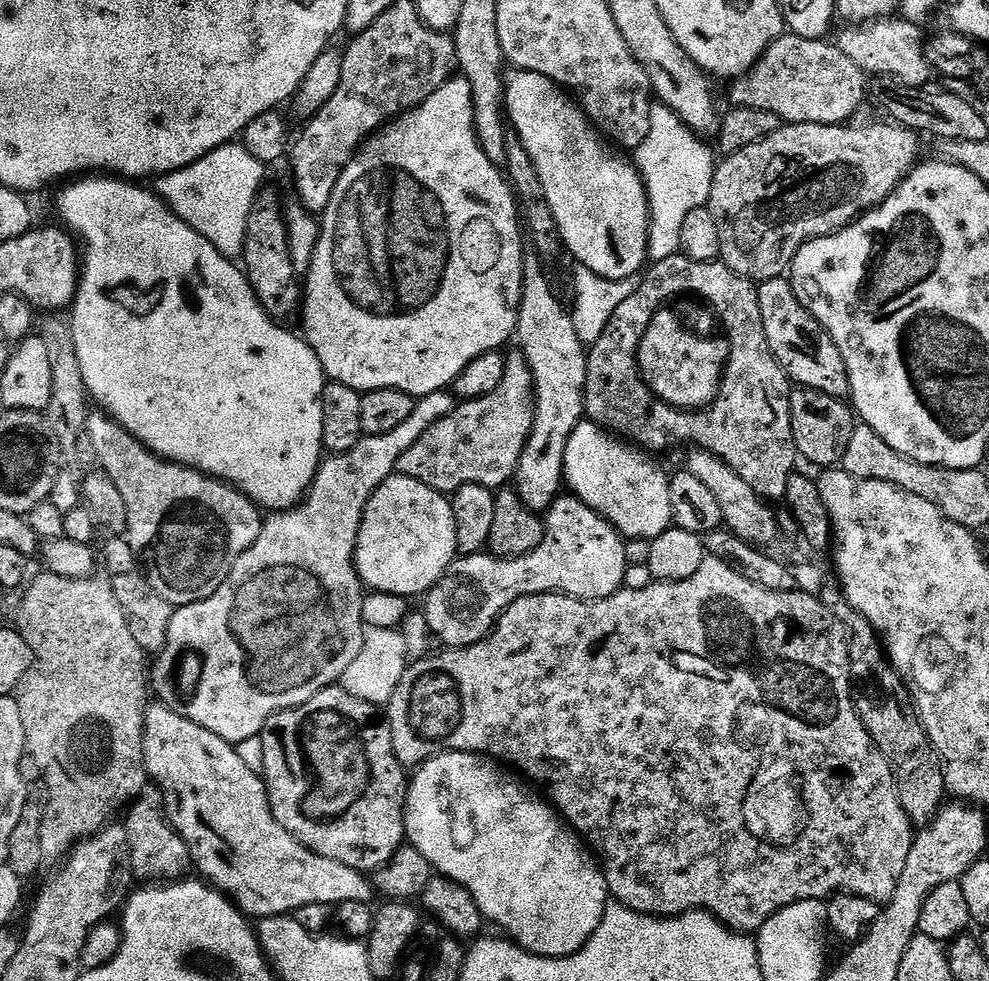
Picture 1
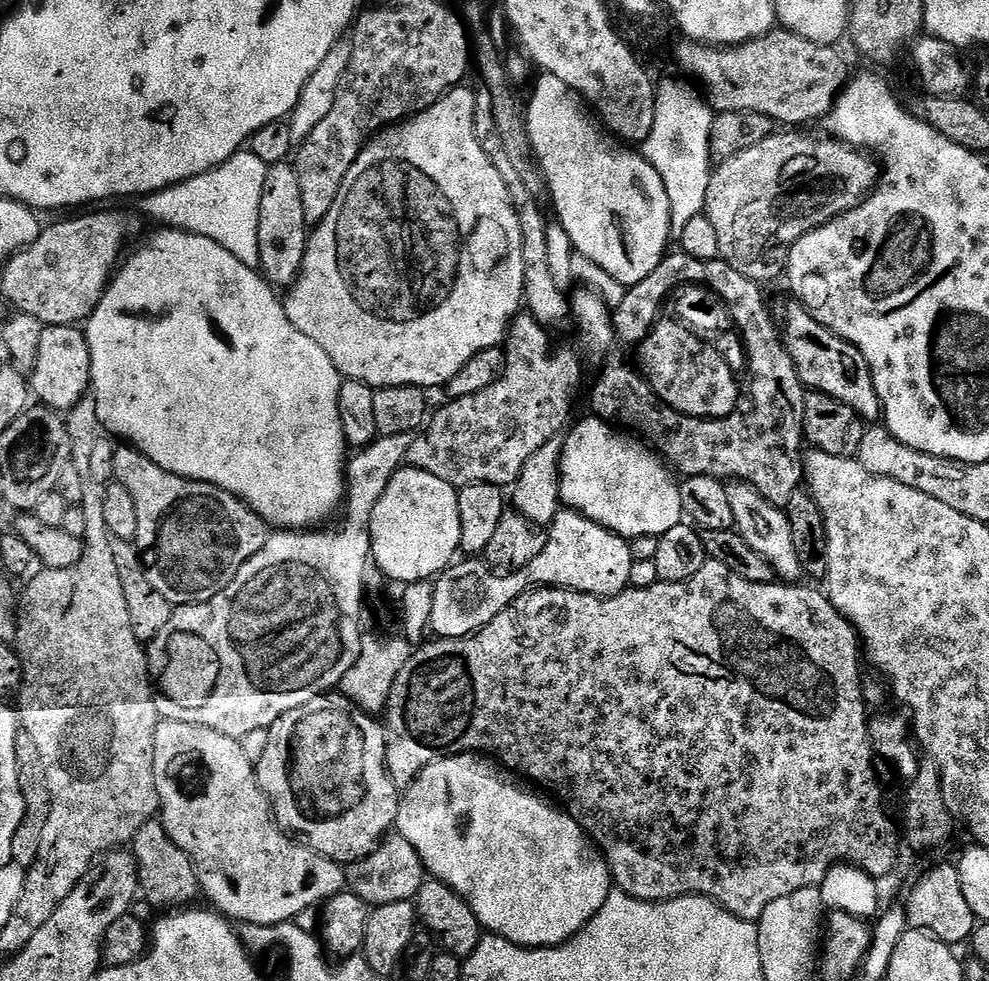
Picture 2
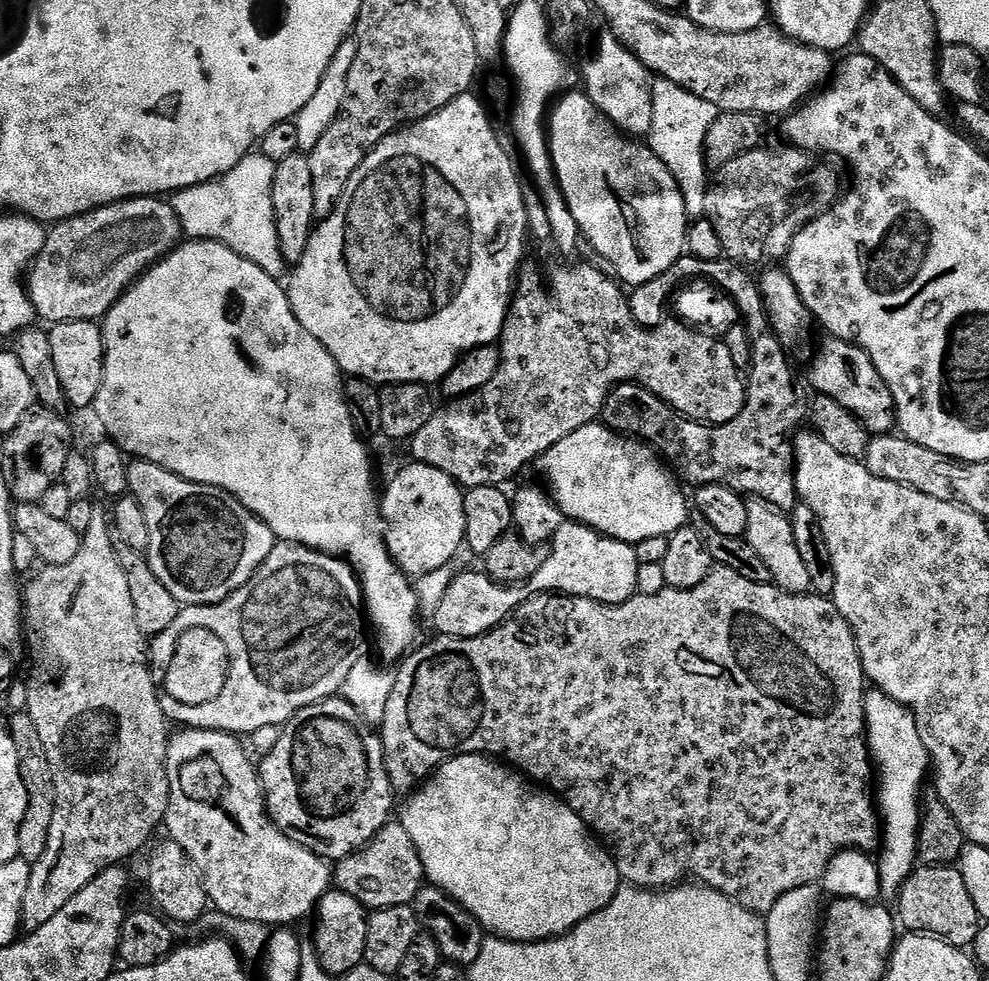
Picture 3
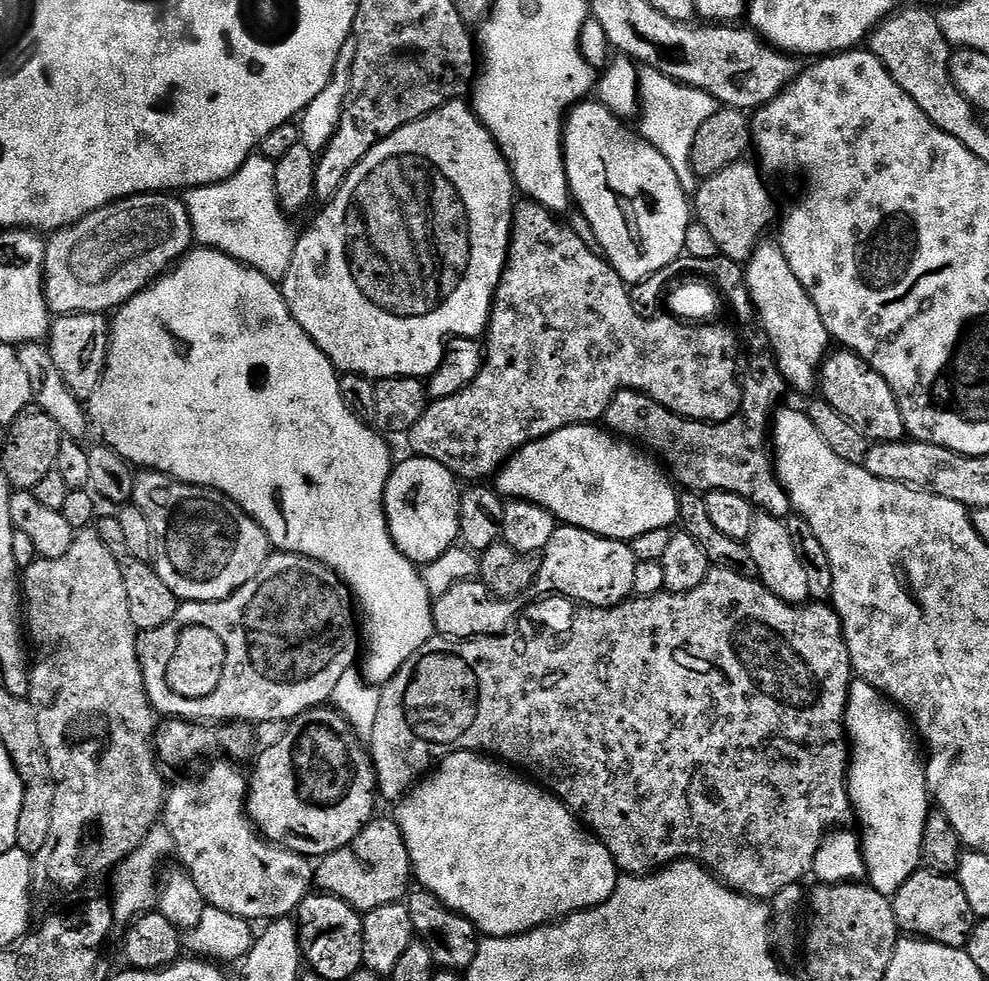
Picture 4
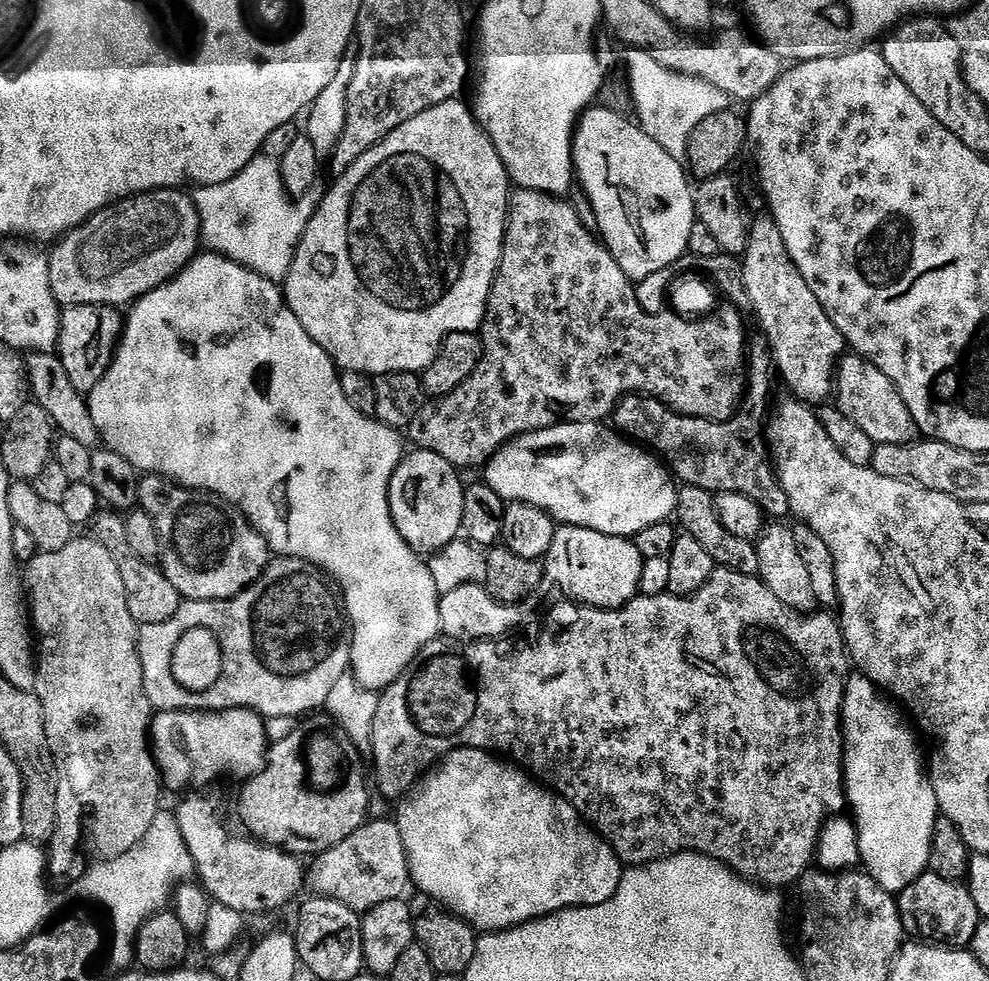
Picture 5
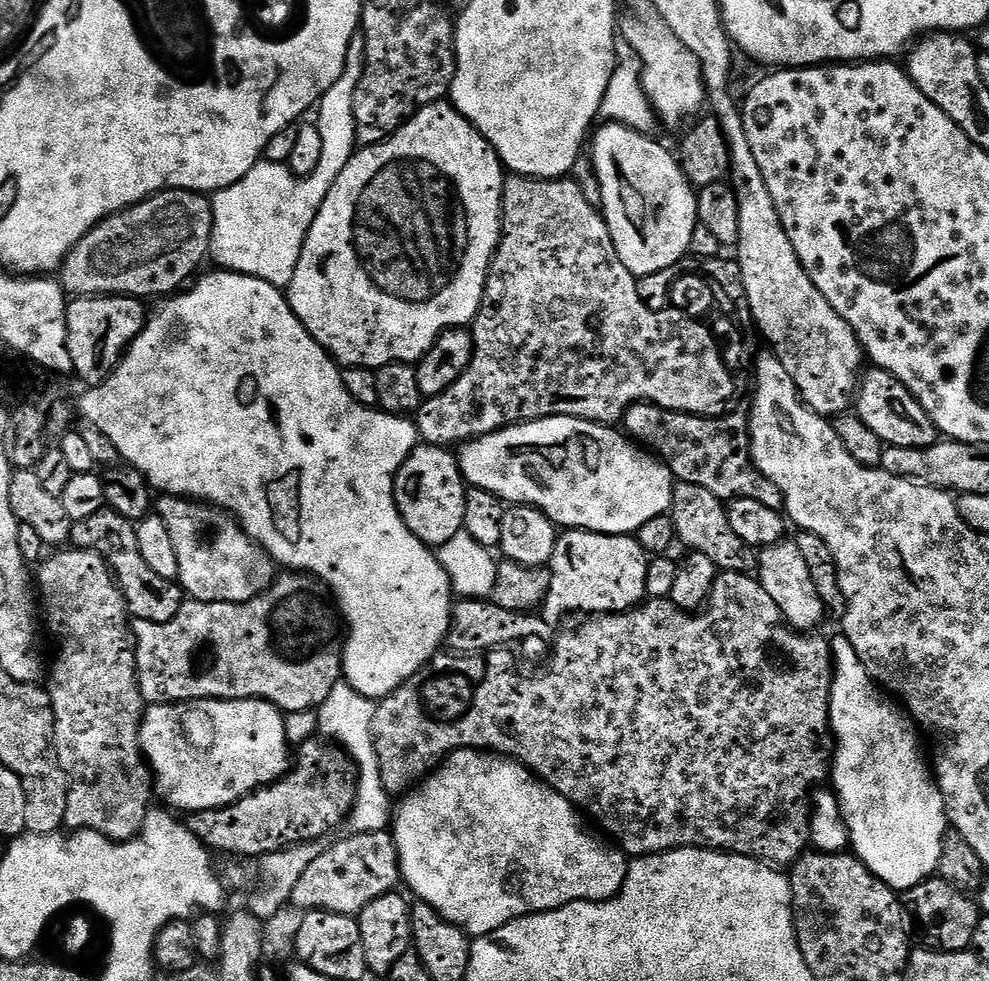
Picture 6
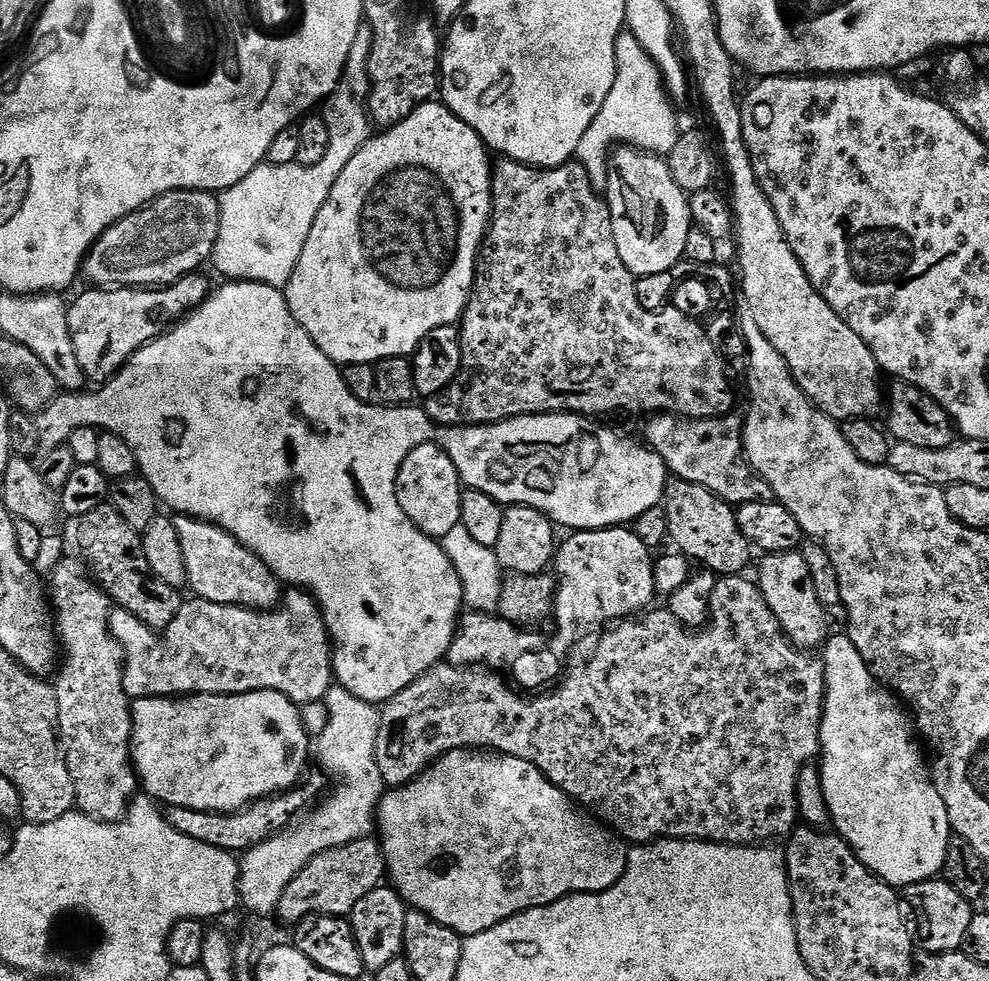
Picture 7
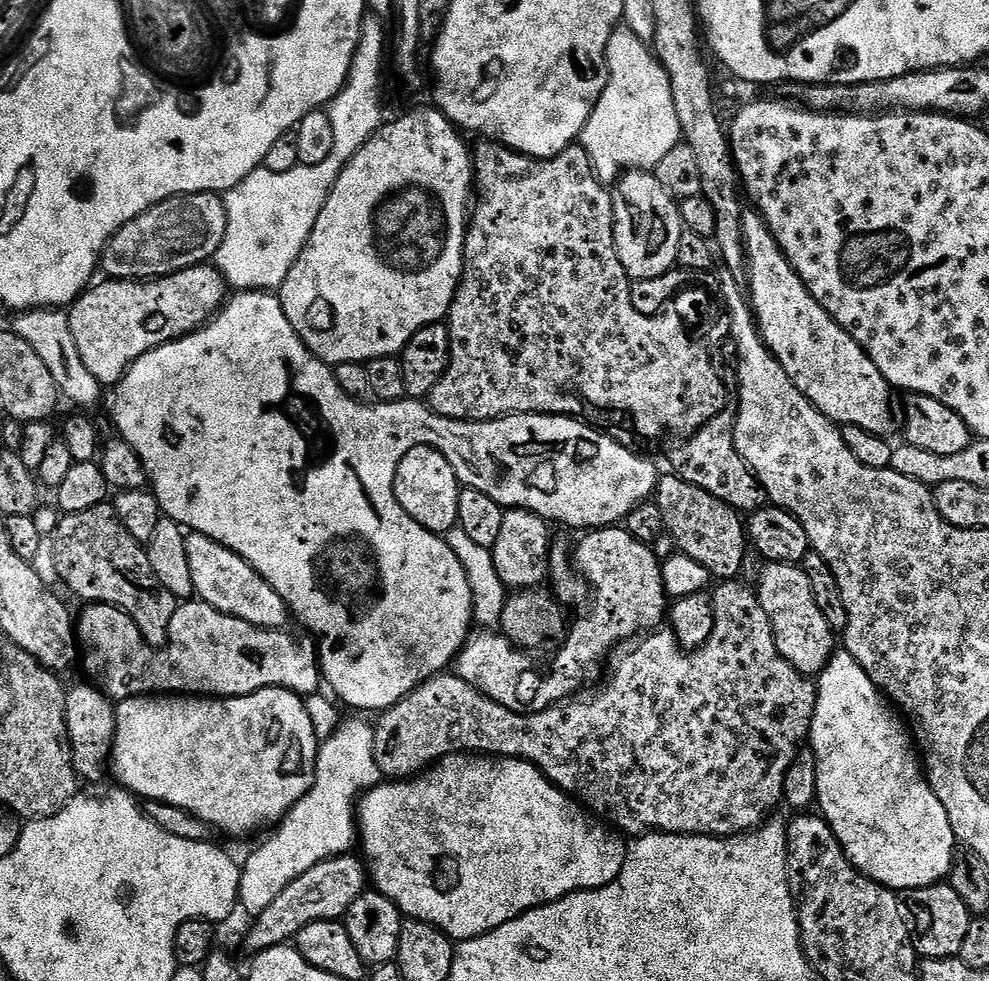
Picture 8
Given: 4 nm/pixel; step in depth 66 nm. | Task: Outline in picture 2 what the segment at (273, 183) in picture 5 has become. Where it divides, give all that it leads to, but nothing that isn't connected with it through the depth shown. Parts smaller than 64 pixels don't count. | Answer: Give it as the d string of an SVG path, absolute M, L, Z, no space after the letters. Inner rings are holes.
M250 150L235 152L226 162L222 162L217 168L211 168L209 172L198 174L189 180L183 180L169 188L163 188L161 192L153 192L143 201L144 208L156 220L161 220L161 225L175 228L181 232L192 232L195 236L210 238L218 242L234 258L238 258L243 264L259 265L260 251L258 250L258 210L262 206L262 186L266 182L266 174L269 165L262 162Z

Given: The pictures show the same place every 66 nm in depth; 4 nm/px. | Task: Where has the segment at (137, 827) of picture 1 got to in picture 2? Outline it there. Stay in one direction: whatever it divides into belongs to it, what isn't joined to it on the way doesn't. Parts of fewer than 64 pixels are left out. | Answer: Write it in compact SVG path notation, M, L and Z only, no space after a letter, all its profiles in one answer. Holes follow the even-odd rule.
M153 818L140 827L138 834L130 842L130 851L136 858L136 871L140 873L140 892L142 893L143 899L145 896L150 903L164 908L160 910L172 910L177 906L188 906L193 903L191 900L195 896L198 896L200 892L200 883L196 877L194 862L188 857L186 850L179 848L166 834L166 830L159 819Z

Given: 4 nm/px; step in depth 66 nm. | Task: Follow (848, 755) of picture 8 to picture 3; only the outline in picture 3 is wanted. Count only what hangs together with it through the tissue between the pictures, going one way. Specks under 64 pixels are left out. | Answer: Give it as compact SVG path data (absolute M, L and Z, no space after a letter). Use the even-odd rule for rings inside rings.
M865 691L864 731L878 784L880 780L880 796L878 792L878 816L882 821L882 847L878 852L880 890L885 897L895 897L918 864L917 848L922 801L920 787L924 784L924 775L927 772L929 775L930 761L922 736L918 734L918 722L914 722L912 711L882 691Z

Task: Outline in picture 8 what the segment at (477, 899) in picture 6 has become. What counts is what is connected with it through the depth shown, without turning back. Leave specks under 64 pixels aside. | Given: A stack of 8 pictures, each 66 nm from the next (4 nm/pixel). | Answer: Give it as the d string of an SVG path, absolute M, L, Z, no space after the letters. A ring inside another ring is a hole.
M458 752L455 756L443 756L431 768L411 778L396 778L391 782L381 782L369 792L365 792L358 805L358 840L362 848L364 844L362 856L370 869L370 880L375 891L394 901L405 917L433 924L456 942L473 940L476 936L486 934L518 918L523 912L540 908L543 904L554 904L571 892L585 892L587 888L601 888L614 882L614 878L618 878L622 870L628 850L625 841L620 841L621 833L616 830L608 832L607 827L609 828L607 823L601 822L583 804L548 781L530 762L514 760L510 756L467 752Z

